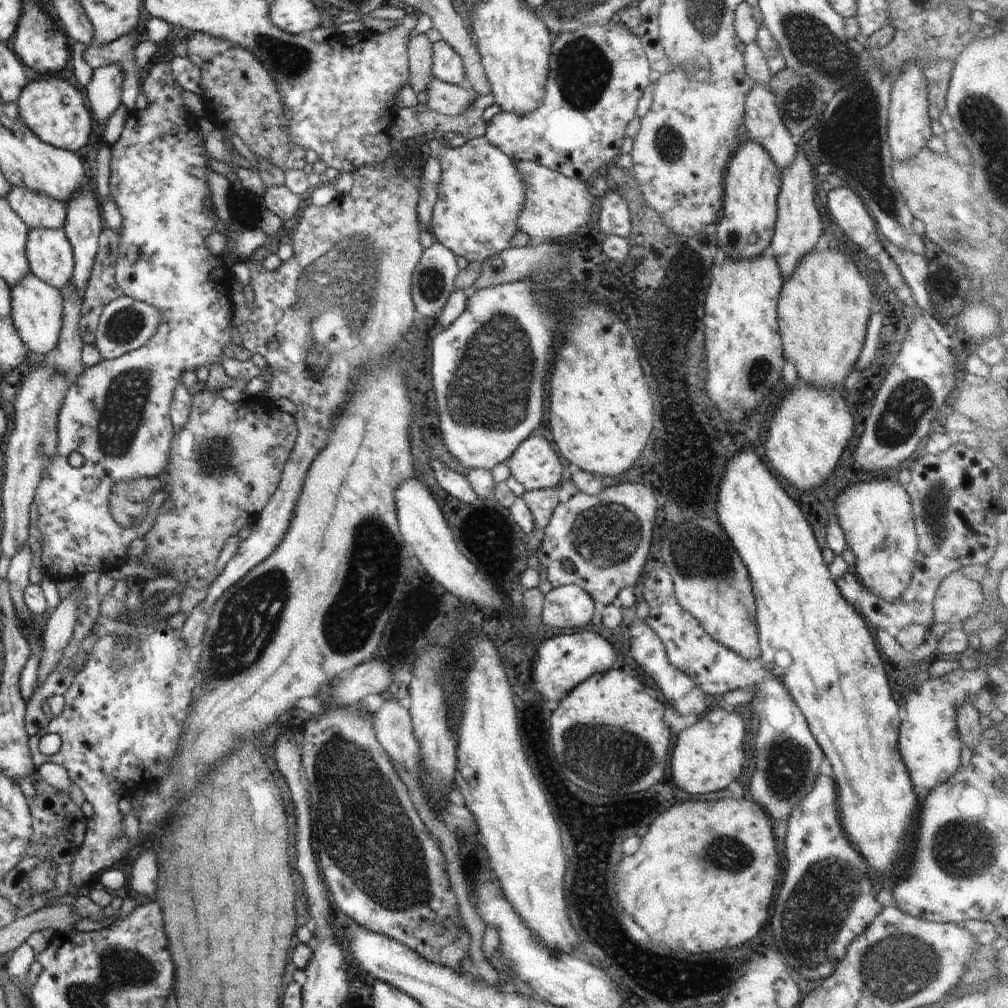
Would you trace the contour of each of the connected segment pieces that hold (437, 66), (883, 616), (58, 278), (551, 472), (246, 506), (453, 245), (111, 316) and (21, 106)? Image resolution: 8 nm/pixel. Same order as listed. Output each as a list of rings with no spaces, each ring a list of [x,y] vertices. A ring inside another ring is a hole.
[[[441,40],[433,44],[431,71],[434,79],[458,87],[468,87],[462,59],[446,41]]]
[[[955,439],[946,452],[937,455],[925,452],[922,457],[911,462],[910,468],[912,468],[910,481],[903,487],[911,500],[913,521],[919,543],[914,560],[913,577],[908,588],[890,603],[866,590],[852,569],[847,571],[842,578],[832,577],[842,598],[845,598],[848,603],[854,603],[872,628],[884,629],[893,633],[915,624],[930,628],[934,624],[934,599],[941,580],[944,580],[950,573],[958,571],[962,566],[969,564],[986,566],[988,560],[999,556],[1003,544],[1002,526],[1005,518],[1003,517],[1004,504],[1001,496],[1002,479],[995,464],[982,450],[971,449]]]
[[[63,228],[27,232],[26,258],[32,274],[59,291],[73,278],[73,248]]]
[[[536,431],[526,440],[523,440],[514,451],[510,460],[506,463],[510,468],[510,474],[516,482],[524,486],[526,491],[539,491],[542,489],[553,489],[558,487],[563,466],[558,459],[558,454],[550,446],[550,442]]]
[[[200,386],[192,393],[192,404],[191,404],[191,411],[189,414],[189,419],[187,420],[186,426],[183,426],[181,429],[176,430],[172,444],[171,444],[171,455],[168,462],[168,474],[167,480],[164,481],[163,479],[159,479],[159,481],[163,484],[163,486],[160,489],[166,489],[167,493],[169,494],[169,498],[167,501],[161,506],[161,509],[159,510],[158,516],[156,517],[154,526],[151,527],[151,529],[145,534],[145,536],[142,538],[144,542],[146,542],[146,549],[145,553],[140,556],[138,559],[142,558],[146,562],[152,564],[157,563],[158,561],[164,561],[166,564],[170,564],[172,566],[172,570],[168,573],[164,573],[158,576],[162,575],[172,575],[176,576],[176,578],[180,578],[181,582],[185,587],[186,586],[192,586],[194,589],[203,590],[205,589],[210,583],[214,582],[215,578],[219,575],[218,569],[216,569],[216,560],[218,560],[218,556],[220,556],[220,552],[222,552],[222,548],[226,546],[226,542],[228,542],[228,538],[232,538],[232,536],[236,536],[238,532],[240,532],[240,529],[242,526],[252,526],[253,522],[257,519],[257,516],[262,512],[263,508],[266,508],[266,505],[269,503],[270,497],[278,490],[279,482],[281,481],[281,474],[285,465],[285,462],[288,460],[288,455],[292,452],[292,449],[294,448],[299,430],[296,424],[295,416],[290,415],[289,413],[283,412],[279,408],[268,408],[268,406],[264,406],[262,402],[260,402],[257,398],[249,398],[248,400],[242,400],[242,402],[238,403],[229,403],[227,402],[222,396],[220,395],[220,390],[214,391],[214,392],[206,392],[205,386]]]
[[[431,136],[427,142],[427,146],[430,147],[431,154],[434,157],[437,157],[440,168],[441,168],[441,184],[438,185],[438,198],[436,199],[434,208],[433,208],[433,219],[432,223],[432,234],[434,239],[438,243],[442,243],[446,248],[449,248],[456,256],[463,256],[466,260],[470,261],[480,261],[486,260],[489,256],[497,255],[499,252],[508,249],[511,246],[512,235],[518,231],[517,224],[515,220],[517,219],[518,214],[522,210],[523,204],[525,203],[525,184],[519,175],[517,170],[517,165],[515,161],[511,159],[507,154],[504,154],[499,148],[496,148],[495,145],[490,144],[486,138],[479,137],[472,140],[468,140],[461,147],[454,147],[448,145],[445,147],[445,144],[438,139],[438,137]]]
[[[126,295],[115,298],[104,306],[95,332],[95,344],[101,360],[115,359],[144,346],[157,329],[160,310],[147,302],[134,300]]]
[[[54,75],[29,81],[22,89],[17,105],[23,123],[43,143],[73,153],[89,144],[93,117],[91,110],[86,107],[80,91],[64,78]]]

